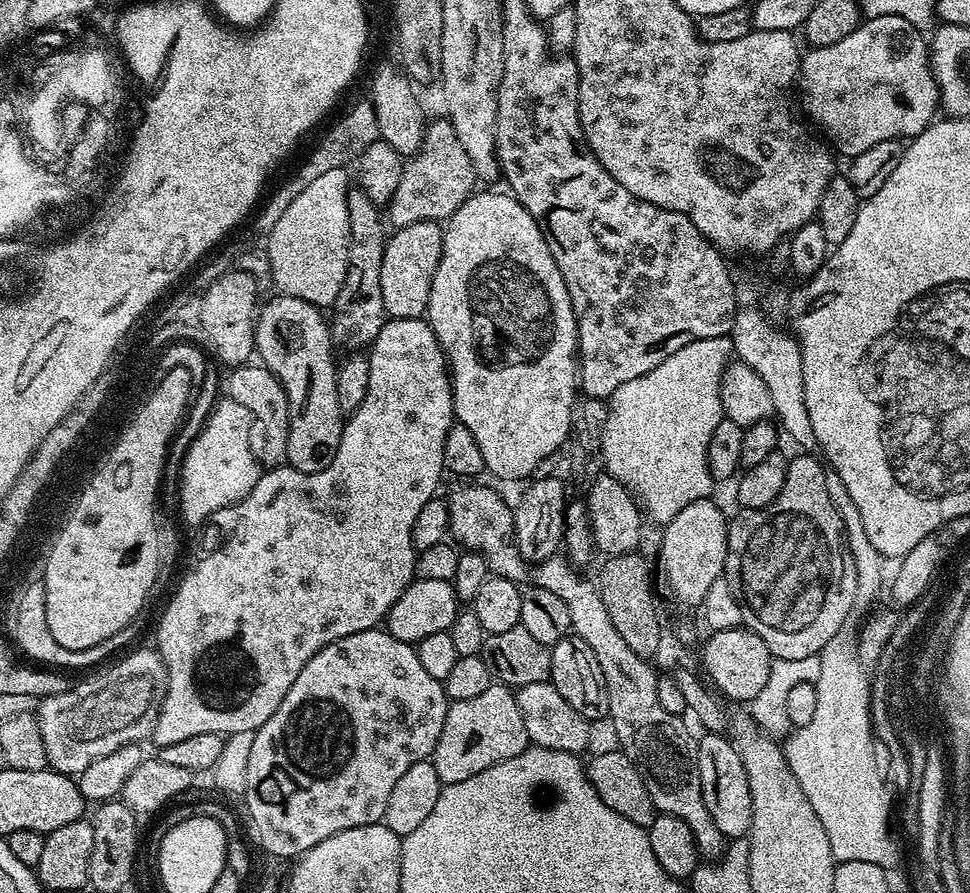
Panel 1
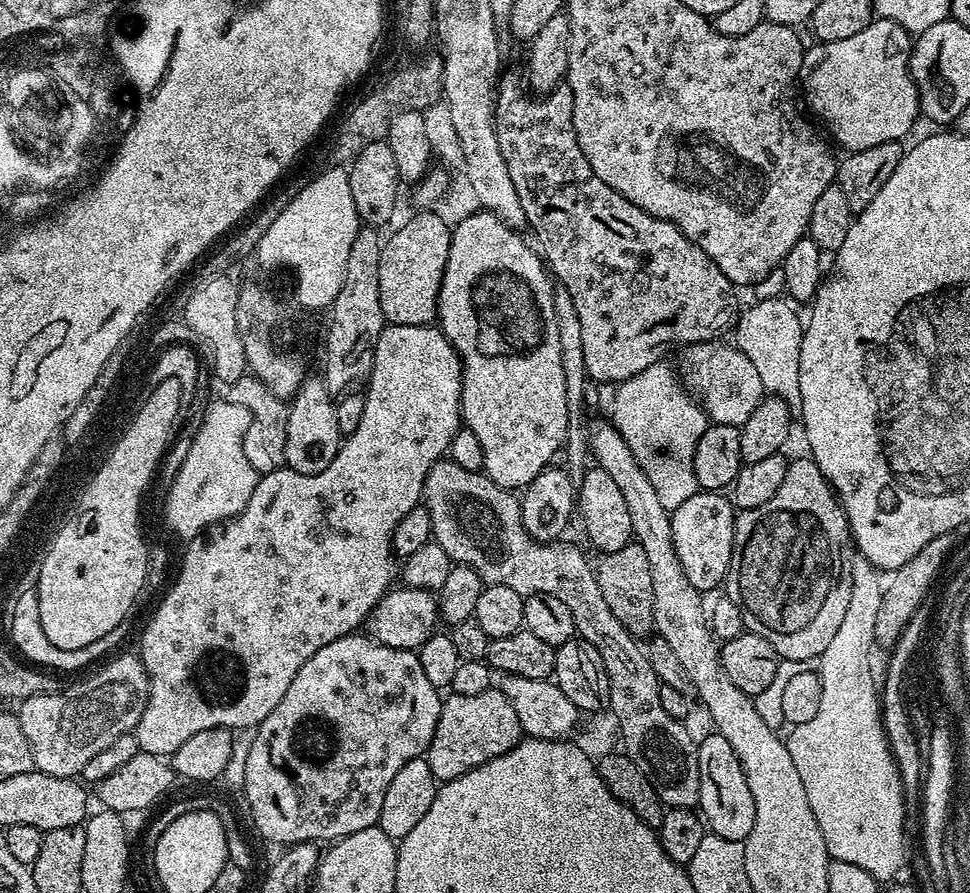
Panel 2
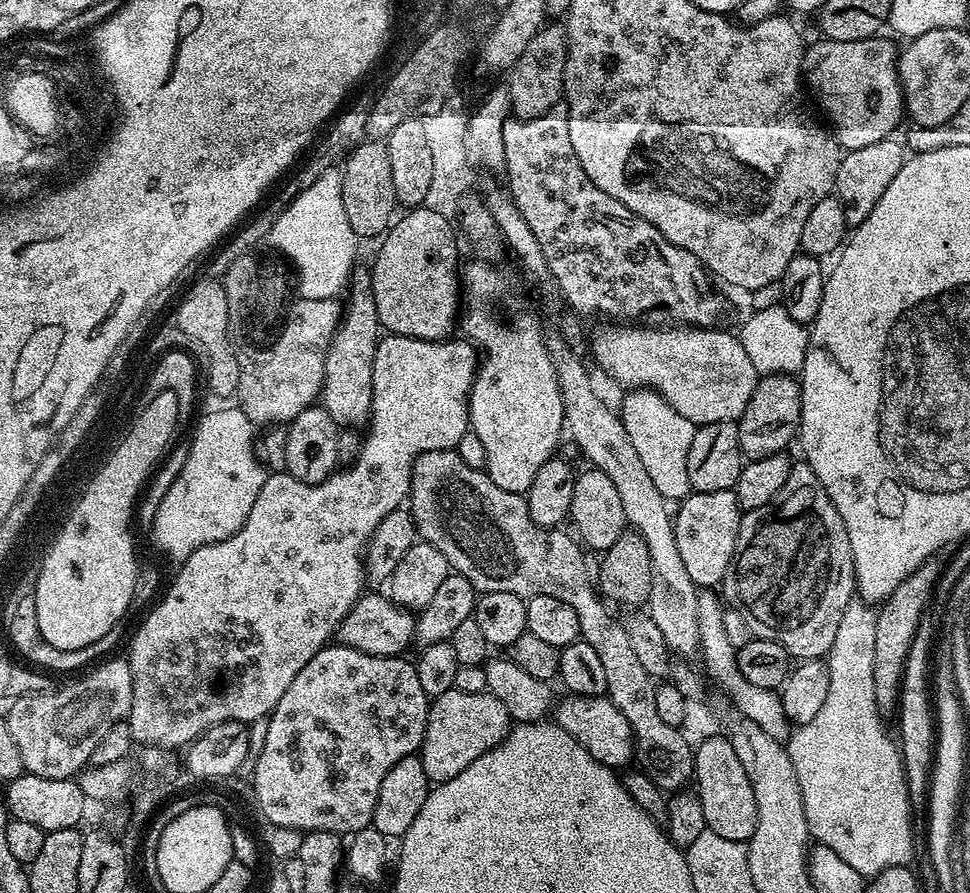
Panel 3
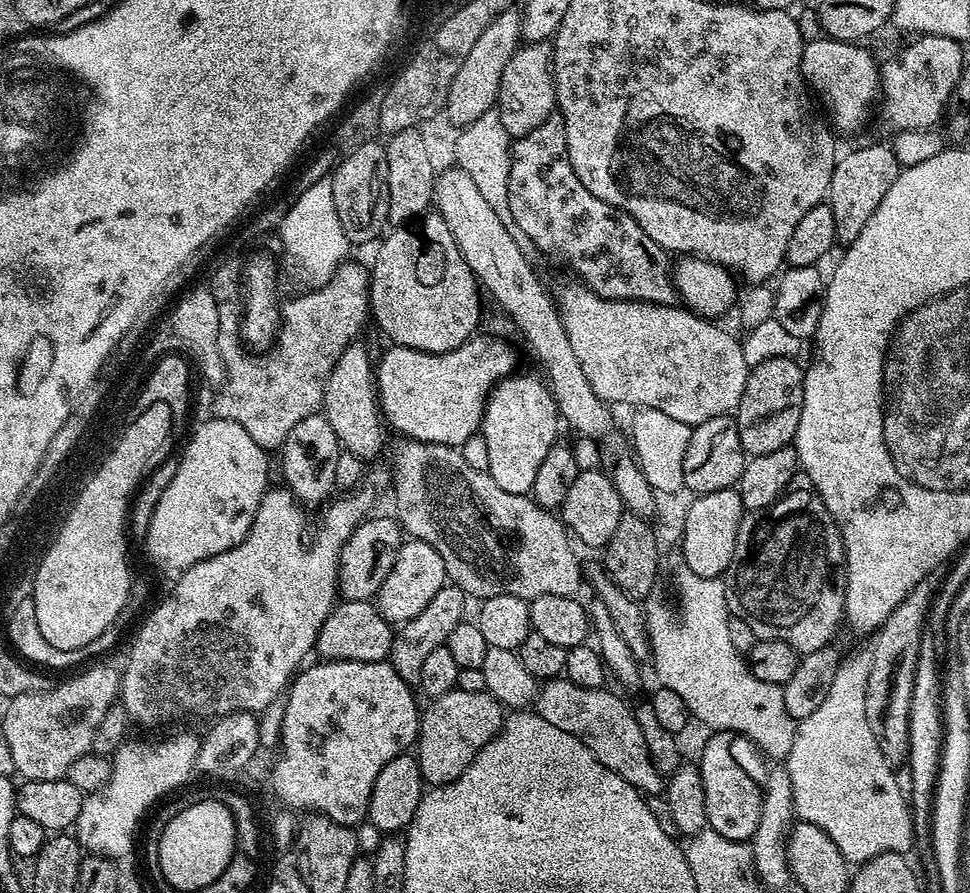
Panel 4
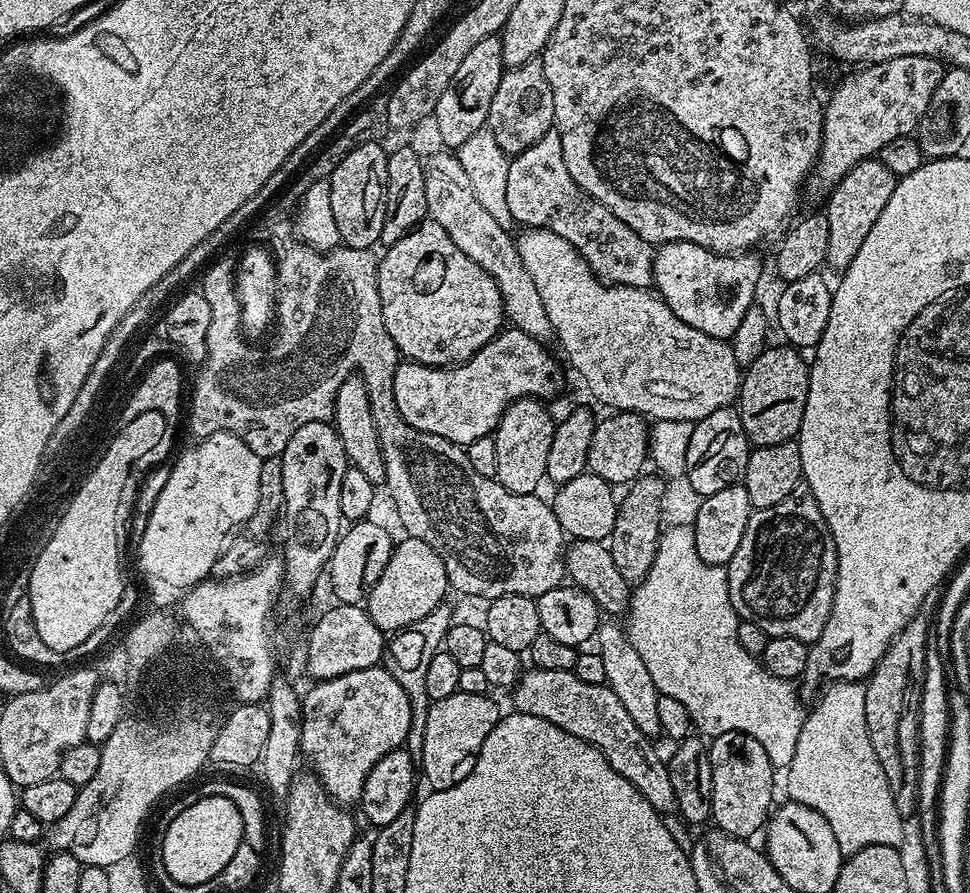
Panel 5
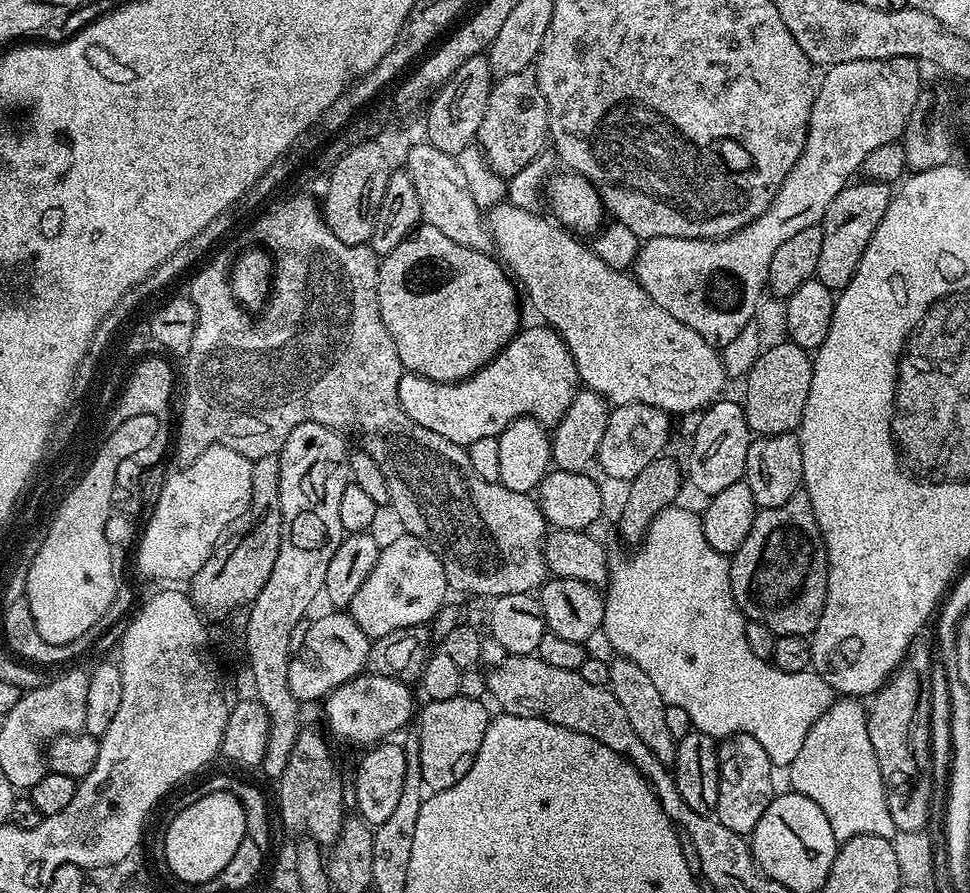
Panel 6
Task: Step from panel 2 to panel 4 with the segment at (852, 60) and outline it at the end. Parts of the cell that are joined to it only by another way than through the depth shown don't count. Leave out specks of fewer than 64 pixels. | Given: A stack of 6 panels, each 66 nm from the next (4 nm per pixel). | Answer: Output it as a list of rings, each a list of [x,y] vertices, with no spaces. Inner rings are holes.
[[[831,38],[819,39],[809,39],[802,50],[800,69],[804,82],[822,108],[824,103],[823,111],[826,116],[828,111],[827,119],[837,133],[860,132],[864,123],[871,118],[872,111],[875,108],[877,111],[878,101],[882,96],[880,64],[859,43]]]

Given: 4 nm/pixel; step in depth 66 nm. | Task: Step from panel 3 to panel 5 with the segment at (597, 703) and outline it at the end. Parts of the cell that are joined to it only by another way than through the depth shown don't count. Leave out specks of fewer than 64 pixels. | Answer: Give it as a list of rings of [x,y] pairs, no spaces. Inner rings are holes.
[[[529,667],[521,671],[520,679],[516,681],[510,695],[516,703],[513,704],[515,711],[534,714],[534,718],[546,718],[546,722],[562,726],[566,734],[574,734],[574,738],[582,738],[582,742],[590,742],[595,746],[604,755],[606,762],[610,762],[610,766],[614,766],[614,770],[618,770],[618,774],[622,774],[630,786],[638,789],[656,812],[663,814],[677,811],[674,786],[670,783],[665,757],[660,757],[659,750],[652,745],[655,743],[638,730],[614,690],[606,683],[582,682],[575,671]]]

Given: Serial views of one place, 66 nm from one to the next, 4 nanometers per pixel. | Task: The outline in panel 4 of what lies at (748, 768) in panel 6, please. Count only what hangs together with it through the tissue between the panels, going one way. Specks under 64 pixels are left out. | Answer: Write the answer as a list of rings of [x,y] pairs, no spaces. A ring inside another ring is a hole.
[[[713,731],[712,736],[704,744],[700,752],[698,767],[702,774],[702,786],[706,790],[706,818],[708,827],[718,830],[722,838],[731,840],[751,841],[758,830],[758,822],[762,818],[763,792],[757,786],[754,778],[734,762],[730,751],[730,742],[733,738],[731,732]]]

